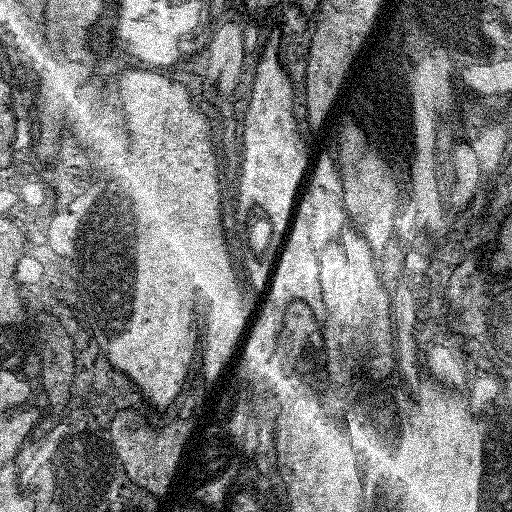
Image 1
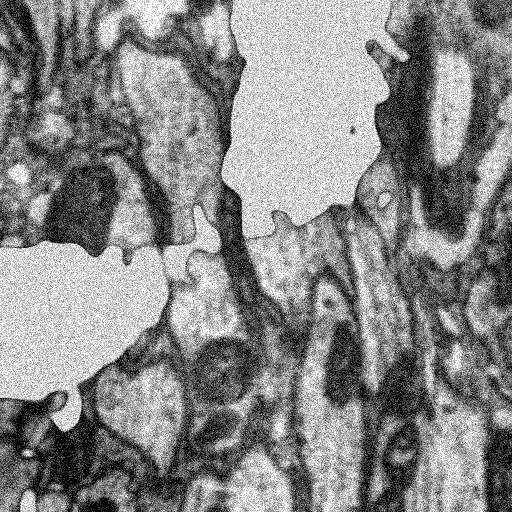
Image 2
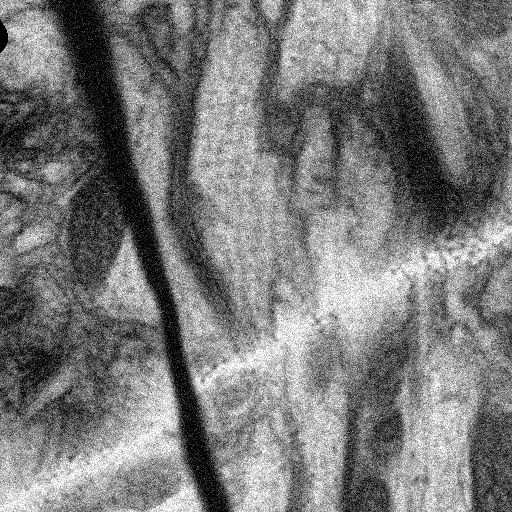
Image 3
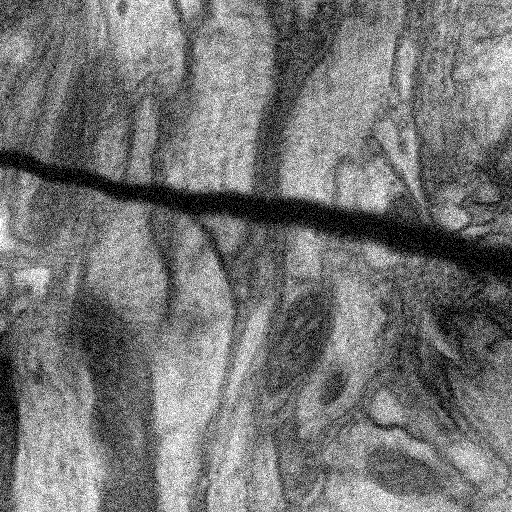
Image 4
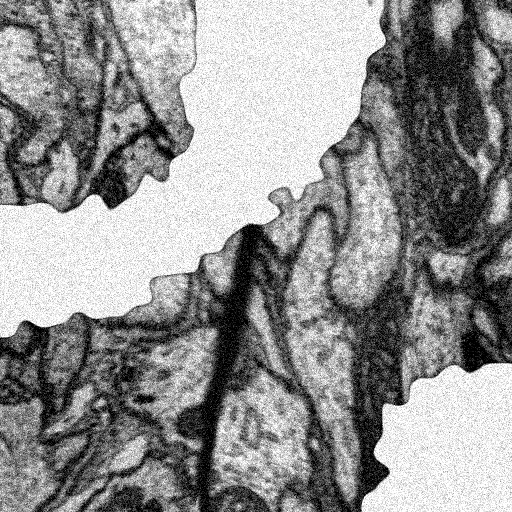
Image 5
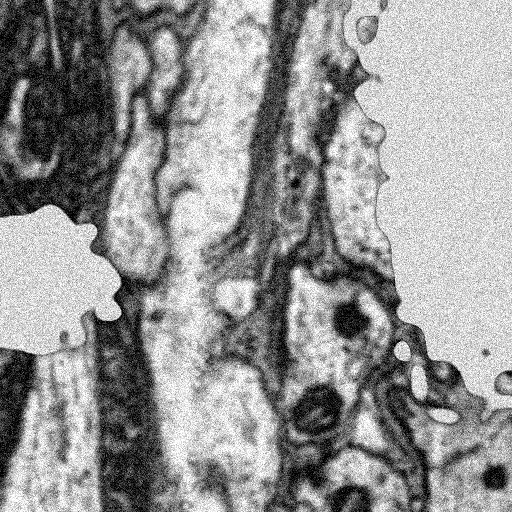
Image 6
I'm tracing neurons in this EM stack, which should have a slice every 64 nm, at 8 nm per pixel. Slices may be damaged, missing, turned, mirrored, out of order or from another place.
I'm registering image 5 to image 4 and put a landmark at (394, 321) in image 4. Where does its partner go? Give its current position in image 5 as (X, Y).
(124, 391)

